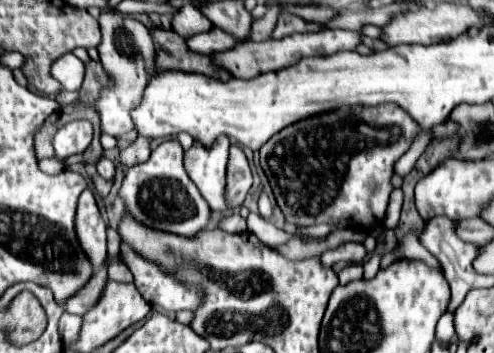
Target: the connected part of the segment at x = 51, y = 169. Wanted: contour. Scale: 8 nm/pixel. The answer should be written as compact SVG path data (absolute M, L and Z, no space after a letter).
M47 158L47 160L39 160L39 168L41 168L41 172L45 172L45 174L57 174L57 172L61 172L65 166L59 162L59 158Z

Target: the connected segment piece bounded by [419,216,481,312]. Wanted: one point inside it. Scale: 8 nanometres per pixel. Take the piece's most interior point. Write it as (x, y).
(456, 257)

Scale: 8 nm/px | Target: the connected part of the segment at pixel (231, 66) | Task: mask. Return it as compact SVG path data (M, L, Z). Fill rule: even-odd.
M319 30L319 32L305 32L305 34L291 34L281 40L267 40L267 42L241 42L233 50L217 52L217 64L225 66L235 78L253 78L265 74L269 70L281 70L287 66L297 64L309 56L331 56L343 50L355 50L363 40L361 32L353 30Z

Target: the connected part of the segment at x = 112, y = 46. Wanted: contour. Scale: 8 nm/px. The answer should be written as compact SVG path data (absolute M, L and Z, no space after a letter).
M103 12L99 18L99 24L101 24L103 40L97 50L99 50L99 62L103 64L109 76L109 86L101 90L99 100L95 100L91 106L95 106L97 114L101 116L101 132L121 138L135 130L133 120L131 120L131 110L137 108L145 92L145 86L147 86L145 70L149 70L151 76L157 76L161 72L155 66L157 48L153 44L151 30L139 20L133 20L129 16L121 16L115 12Z

